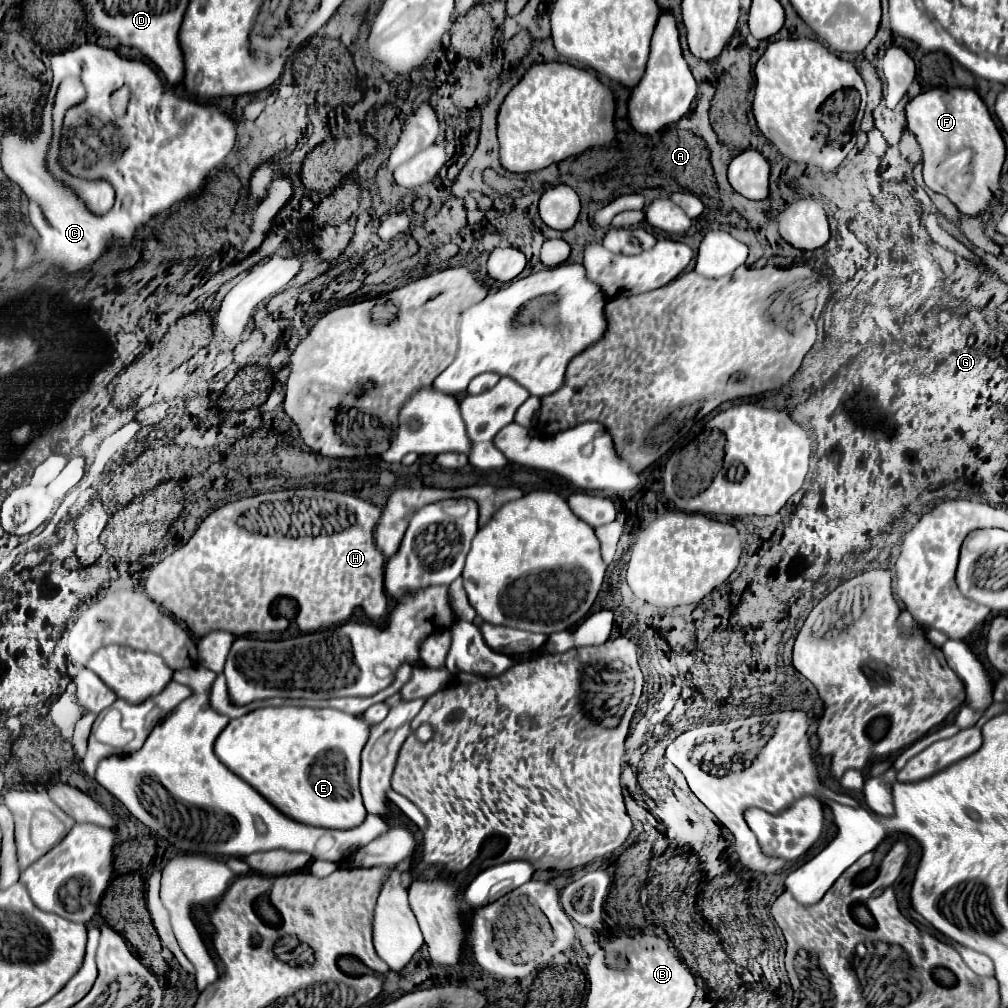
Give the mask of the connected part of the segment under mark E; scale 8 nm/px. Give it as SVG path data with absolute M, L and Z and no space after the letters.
M385 702L367 708L363 716L353 716L333 708L259 708L225 726L215 740L215 754L233 774L251 784L251 788L255 788L287 818L317 828L353 828L359 826L367 814L359 794L359 756L369 740L371 726L379 724L387 712L389 708Z

